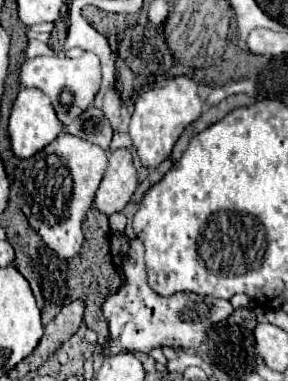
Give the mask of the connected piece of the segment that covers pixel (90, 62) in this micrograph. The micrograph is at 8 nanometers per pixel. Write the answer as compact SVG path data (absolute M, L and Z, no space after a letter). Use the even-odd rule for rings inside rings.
M83 52L79 58L37 56L33 60L23 62L19 82L25 88L39 88L39 90L43 90L53 100L53 108L57 112L57 118L63 124L71 124L81 112L87 110L87 106L93 102L95 94L99 92L99 86L101 86L99 58L95 54L91 54L91 52ZM63 92L71 94L71 102L69 104L63 104L63 100L61 100Z

